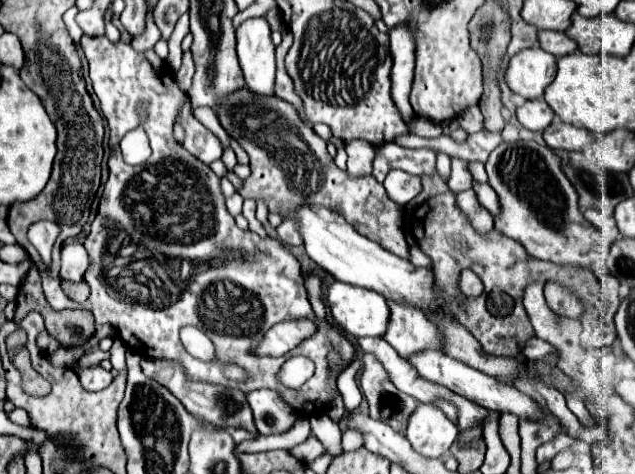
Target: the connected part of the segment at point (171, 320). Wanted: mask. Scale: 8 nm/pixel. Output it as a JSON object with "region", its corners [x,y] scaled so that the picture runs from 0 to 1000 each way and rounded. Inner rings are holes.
{"region":[[[131,74],[131,112],[140,129],[140,158],[146,171],[146,188],[156,205],[159,234],[175,276],[172,378],[165,386],[165,403],[156,428],[153,458],[143,475],[143,492],[137,496],[137,530],[143,542],[143,559],[140,559],[140,572],[134,576],[134,593],[143,605],[143,622],[131,643],[121,643],[99,618],[93,589],[80,589],[65,576],[68,614],[71,614],[71,631],[77,635],[77,643],[90,656],[121,652],[121,648],[143,656],[150,669],[150,681],[156,686],[175,681],[181,694],[187,694],[187,707],[203,736],[209,736],[222,753],[276,762],[288,774],[291,791],[304,804],[342,808],[351,816],[373,816],[389,829],[411,821],[411,816],[430,821],[439,833],[446,833],[446,842],[480,884],[512,871],[518,859],[518,846],[531,829],[531,812],[528,812],[528,800],[521,795],[521,770],[515,766],[515,749],[521,736],[531,736],[540,766],[550,770],[559,749],[559,736],[528,686],[521,686],[512,673],[496,669],[490,639],[483,631],[483,614],[477,605],[474,559],[455,534],[455,525],[436,504],[427,504],[427,500],[411,504],[405,492],[380,487],[354,437],[354,416],[348,407],[345,373],[332,361],[329,348],[298,327],[298,319],[291,319],[276,297],[272,264],[291,217],[291,196],[279,184],[272,167],[272,150],[266,146],[263,154],[260,146],[244,146],[228,112],[213,108],[203,91],[194,91],[194,86],[175,91],[165,74],[159,78]],[[219,213],[231,213],[228,247],[216,238]],[[203,268],[225,268],[238,302],[241,323],[231,335],[231,344],[222,352],[203,352],[194,340],[191,319],[187,319],[187,297],[203,276]],[[225,470],[238,470],[238,492],[225,487]],[[364,597],[370,597],[380,610],[364,610]],[[474,669],[487,669],[499,681],[499,703],[493,711],[480,715],[474,728],[468,728],[461,741],[455,741],[446,753],[408,753],[398,745],[398,736],[408,728],[420,694],[427,694],[433,681],[474,673]],[[294,686],[317,694],[335,719],[342,753],[348,753],[348,762],[354,766],[380,770],[389,783],[392,800],[386,808],[367,808],[351,795],[348,774],[342,766],[320,766],[301,753],[298,745],[291,745],[288,724],[282,715],[282,698]],[[461,749],[487,753],[496,766],[496,791],[483,808],[477,808],[471,825],[443,816],[433,795],[439,774]]]}

